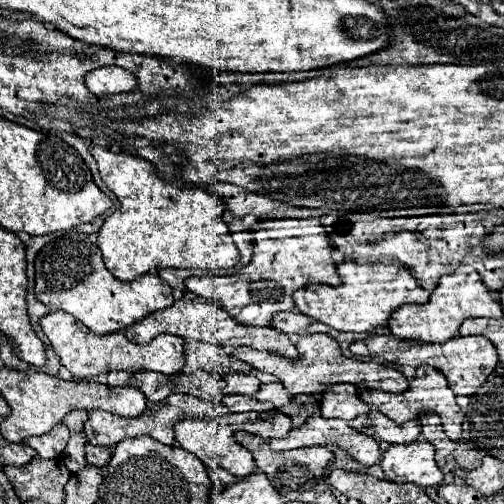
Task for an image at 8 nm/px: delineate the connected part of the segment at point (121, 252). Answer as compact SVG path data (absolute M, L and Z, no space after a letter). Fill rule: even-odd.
M91 147L91 153L97 159L103 183L119 199L119 209L105 219L103 227L97 233L99 235L97 245L103 253L103 263L111 271L111 275L115 275L119 281L131 281L131 279L135 281L137 277L149 271L159 271L167 267L231 273L231 269L239 263L239 251L231 239L229 227L221 219L225 207L215 195L207 193L201 187L193 189L193 187L175 187L165 183L163 179L157 177L155 167L139 155L111 153L109 149L103 147Z

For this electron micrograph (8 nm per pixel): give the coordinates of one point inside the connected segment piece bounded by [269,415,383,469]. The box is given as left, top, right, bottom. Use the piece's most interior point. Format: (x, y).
(365, 450)

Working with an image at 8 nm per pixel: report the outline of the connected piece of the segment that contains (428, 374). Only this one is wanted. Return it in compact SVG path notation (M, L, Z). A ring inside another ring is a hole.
M423 365L423 367L417 367L417 373L415 373L415 379L411 381L411 387L405 391L405 393L401 393L401 395L393 395L387 403L383 403L383 405L379 405L379 411L381 413L385 413L387 417L391 417L395 423L407 423L407 421L411 421L411 419L415 419L419 413L423 413L423 411L433 411L433 413L437 413L439 417L441 417L441 425L443 425L443 429L445 429L445 433L447 433L447 437L451 439L451 441L459 441L461 439L461 423L463 423L463 411L461 411L461 407L457 405L457 401L455 401L455 395L453 395L453 391L451 391L451 387L449 387L449 383L447 383L447 379L445 379L445 375L441 373L441 371L437 371L437 369L433 369L431 365Z

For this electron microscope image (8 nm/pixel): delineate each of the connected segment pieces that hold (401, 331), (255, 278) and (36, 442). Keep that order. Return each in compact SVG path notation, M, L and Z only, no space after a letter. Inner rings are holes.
M461 265L457 271L443 275L431 293L425 305L403 305L399 307L391 319L391 333L399 339L413 339L421 343L445 343L459 333L459 325L467 317L475 317L475 311L501 311L501 305L493 299L491 291L481 281L481 275L471 265ZM433 317L437 319L431 319Z
M271 219L259 221L254 231L253 257L249 265L234 275L217 277L189 277L185 287L209 301L215 301L241 325L267 327L279 311L293 311L293 291L307 287L309 283L325 283L337 287L341 277L337 265L331 259L331 228L313 225L314 219ZM241 311L249 311L247 315Z
M59 423L59 427L53 427L51 433L43 437L31 437L25 443L33 447L41 459L55 459L63 453L63 449L67 447L67 441L69 441L69 431L63 423Z

